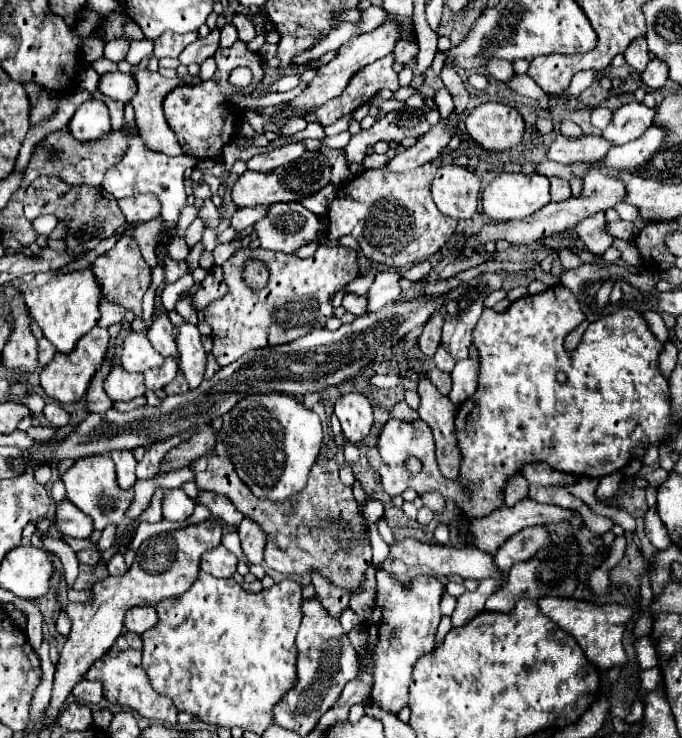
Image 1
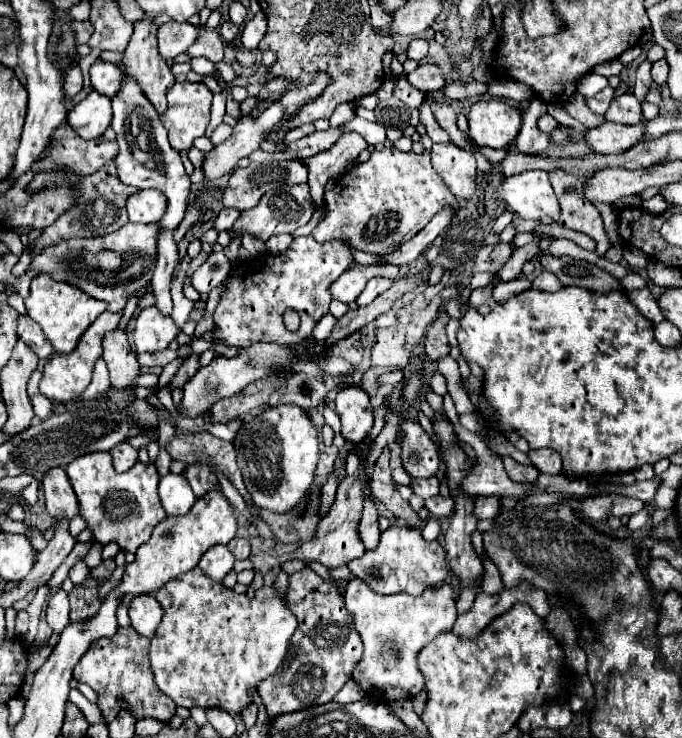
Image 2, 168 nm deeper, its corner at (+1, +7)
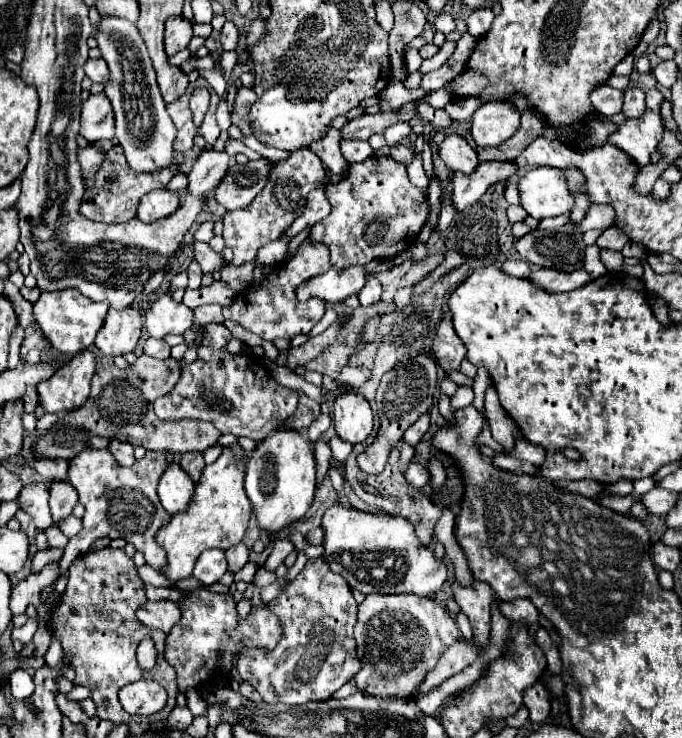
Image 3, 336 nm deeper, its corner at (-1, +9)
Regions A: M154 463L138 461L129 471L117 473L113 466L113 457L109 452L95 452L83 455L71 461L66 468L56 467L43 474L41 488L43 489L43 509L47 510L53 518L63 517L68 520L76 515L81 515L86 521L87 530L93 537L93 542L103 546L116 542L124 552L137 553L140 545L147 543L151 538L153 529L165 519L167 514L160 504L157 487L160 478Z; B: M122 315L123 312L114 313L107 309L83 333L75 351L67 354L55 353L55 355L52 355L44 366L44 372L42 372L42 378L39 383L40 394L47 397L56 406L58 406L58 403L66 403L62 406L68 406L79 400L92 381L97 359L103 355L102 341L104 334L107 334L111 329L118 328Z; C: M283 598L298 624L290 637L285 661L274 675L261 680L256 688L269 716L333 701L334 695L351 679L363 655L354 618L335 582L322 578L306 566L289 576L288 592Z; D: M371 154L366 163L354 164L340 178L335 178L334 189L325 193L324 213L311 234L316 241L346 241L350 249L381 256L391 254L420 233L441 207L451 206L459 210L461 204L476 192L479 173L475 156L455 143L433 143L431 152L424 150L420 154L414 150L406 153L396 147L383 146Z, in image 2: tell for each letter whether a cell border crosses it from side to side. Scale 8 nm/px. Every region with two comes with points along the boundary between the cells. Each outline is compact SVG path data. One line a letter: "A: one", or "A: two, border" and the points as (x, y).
A: two, border (65, 468), (67, 479), (76, 498), (76, 506), (79, 513)
B: one
C: one
D: two, border (431, 152), (430, 162), (435, 172), (443, 180), (447, 189), (461, 203)

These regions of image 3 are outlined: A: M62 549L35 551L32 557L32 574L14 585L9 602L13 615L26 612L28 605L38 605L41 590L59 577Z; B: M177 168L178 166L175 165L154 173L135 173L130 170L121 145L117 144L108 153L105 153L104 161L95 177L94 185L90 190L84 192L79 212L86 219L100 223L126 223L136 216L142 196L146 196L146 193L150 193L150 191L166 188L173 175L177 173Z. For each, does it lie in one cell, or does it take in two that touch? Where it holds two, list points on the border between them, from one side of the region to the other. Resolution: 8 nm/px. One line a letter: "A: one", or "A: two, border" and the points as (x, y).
A: two, border (58, 560), (54, 559), (48, 562), (39, 571), (32, 574)
B: one

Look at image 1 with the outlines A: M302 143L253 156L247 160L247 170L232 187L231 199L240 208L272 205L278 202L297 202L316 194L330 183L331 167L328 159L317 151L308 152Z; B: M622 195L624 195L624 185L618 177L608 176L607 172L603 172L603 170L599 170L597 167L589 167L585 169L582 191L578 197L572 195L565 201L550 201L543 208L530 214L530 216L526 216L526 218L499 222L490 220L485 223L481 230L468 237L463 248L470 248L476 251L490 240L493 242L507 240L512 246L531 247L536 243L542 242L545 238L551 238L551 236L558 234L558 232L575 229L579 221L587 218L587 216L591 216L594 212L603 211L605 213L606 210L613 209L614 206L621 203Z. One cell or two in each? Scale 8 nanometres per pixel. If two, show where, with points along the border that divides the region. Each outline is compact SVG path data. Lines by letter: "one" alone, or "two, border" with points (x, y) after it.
A: two, border (306, 151), (289, 163), (280, 165), (272, 170), (262, 172), (247, 169)
B: one

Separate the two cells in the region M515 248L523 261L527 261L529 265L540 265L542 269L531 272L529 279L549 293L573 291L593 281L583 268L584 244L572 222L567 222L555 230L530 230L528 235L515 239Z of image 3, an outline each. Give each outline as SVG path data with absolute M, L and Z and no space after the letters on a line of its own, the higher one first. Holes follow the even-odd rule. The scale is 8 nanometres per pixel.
M572 222L555 230L530 230L528 235L515 239L515 248L529 265L564 272L583 268L584 244Z
M542 268L531 272L529 279L549 293L573 291L593 281L593 278L590 277L584 268L572 272Z

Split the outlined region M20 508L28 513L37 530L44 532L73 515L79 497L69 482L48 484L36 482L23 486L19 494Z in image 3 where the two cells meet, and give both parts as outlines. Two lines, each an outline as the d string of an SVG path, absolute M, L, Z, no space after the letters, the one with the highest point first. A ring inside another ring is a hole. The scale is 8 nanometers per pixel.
M36 482L23 486L19 494L20 508L28 513L37 530L44 532L53 525L49 509L49 490L44 482Z
M69 482L48 484L49 509L54 525L61 524L73 515L73 509L79 503L79 497Z

